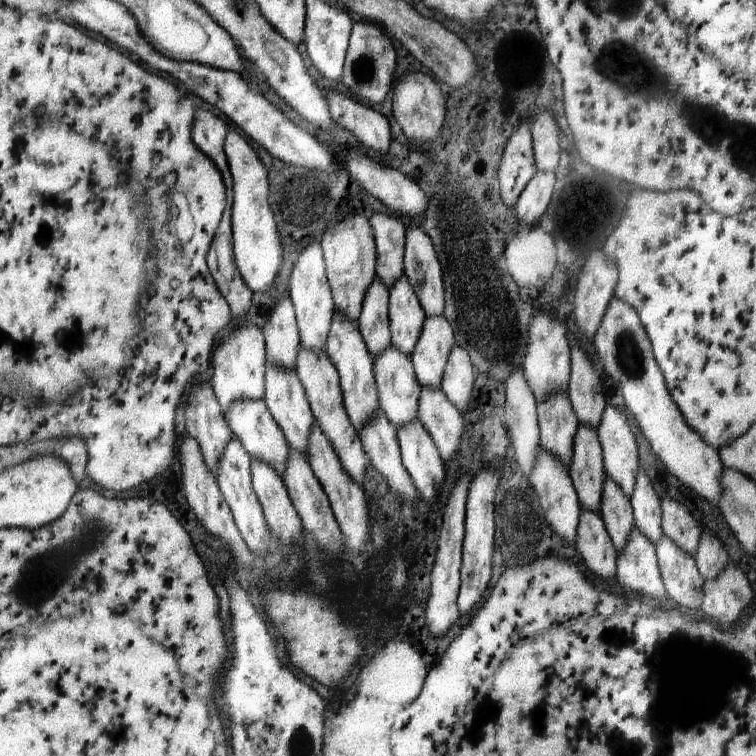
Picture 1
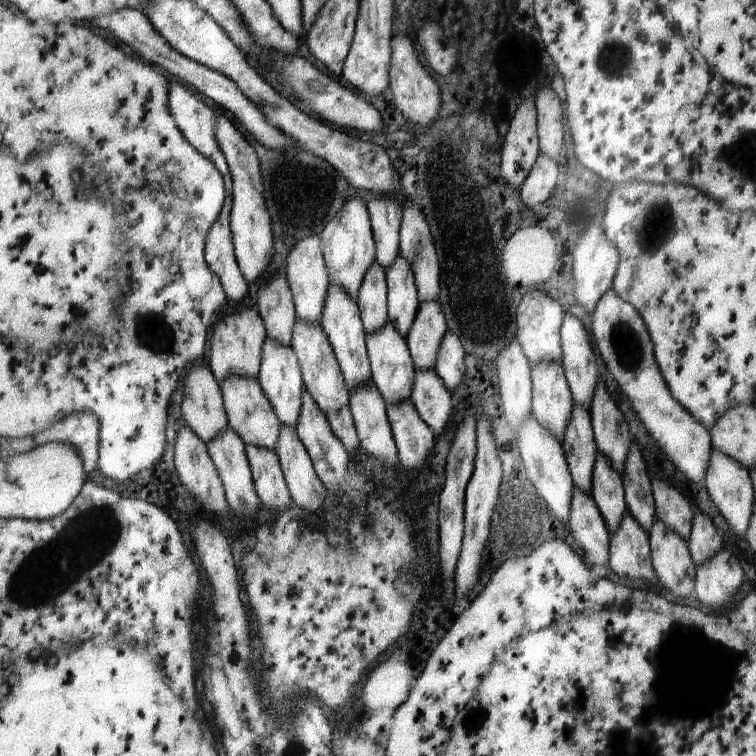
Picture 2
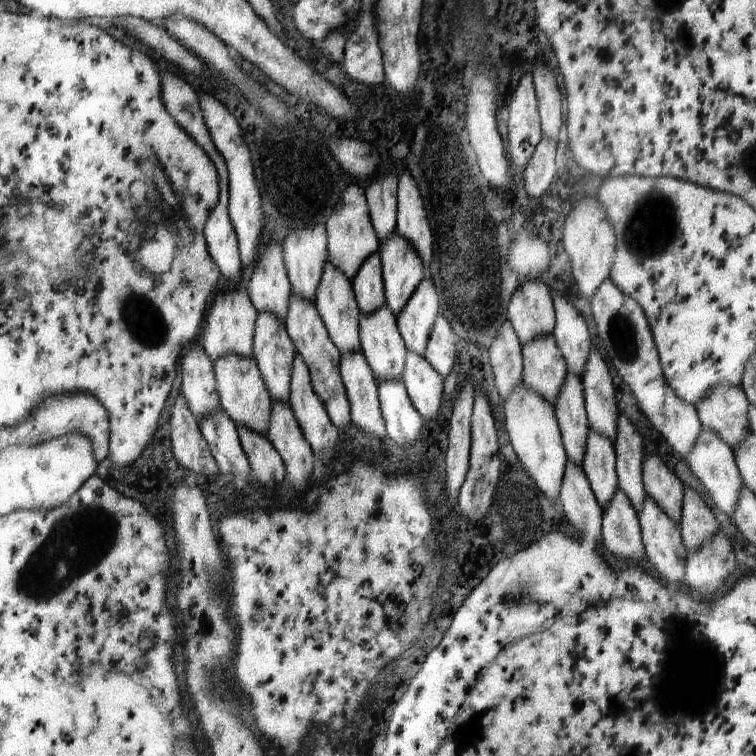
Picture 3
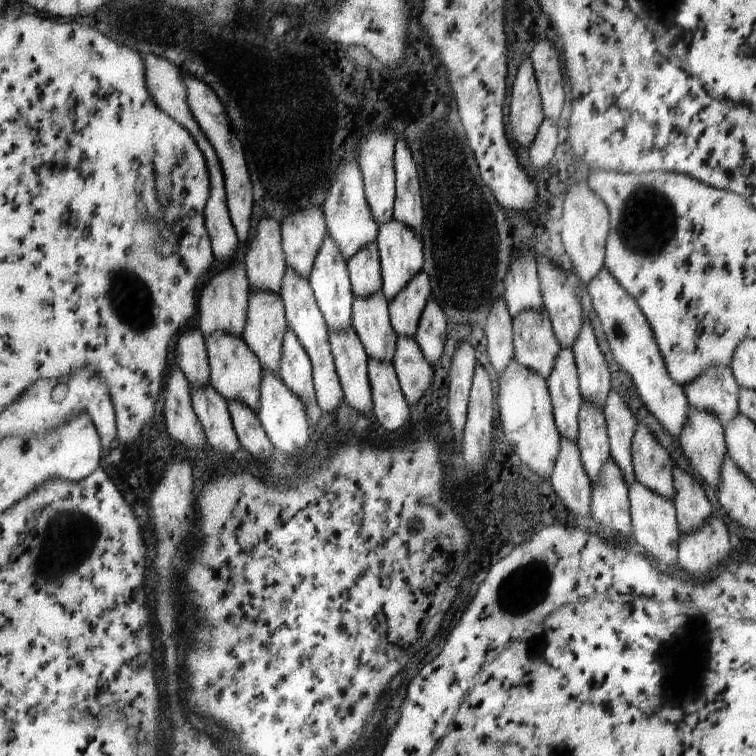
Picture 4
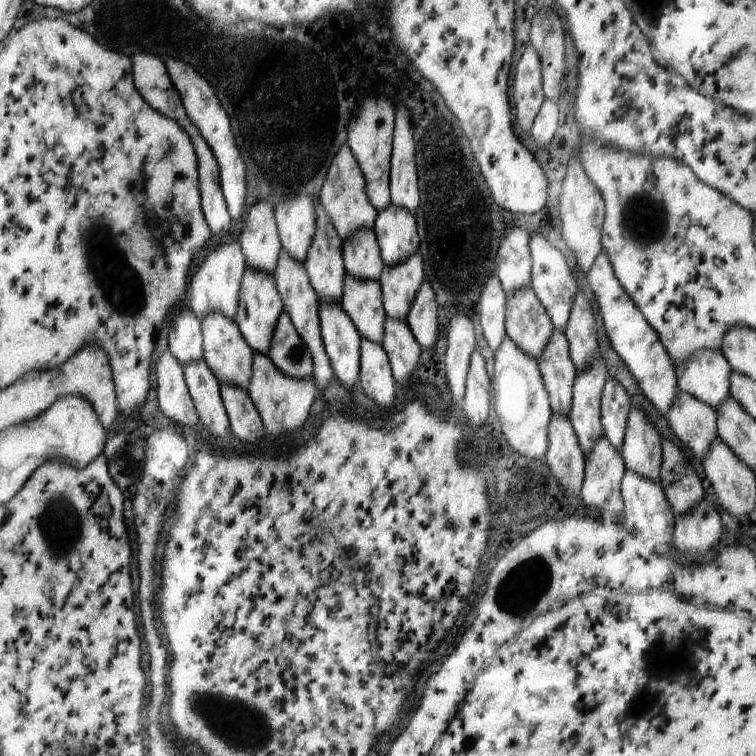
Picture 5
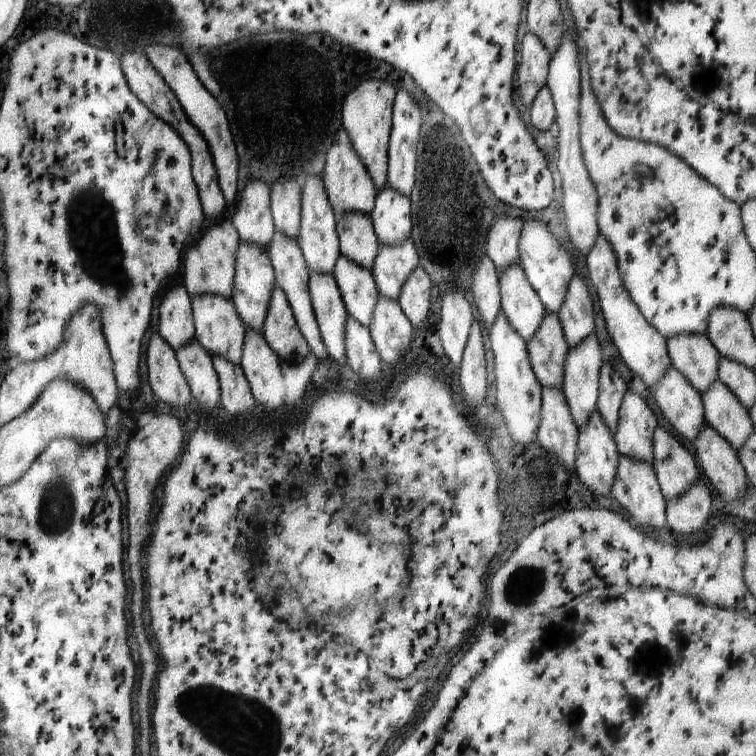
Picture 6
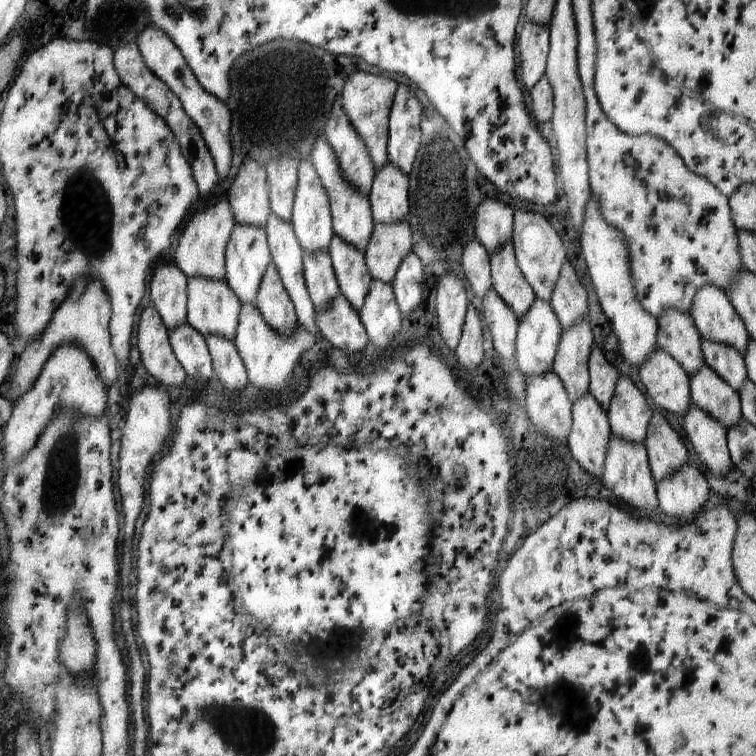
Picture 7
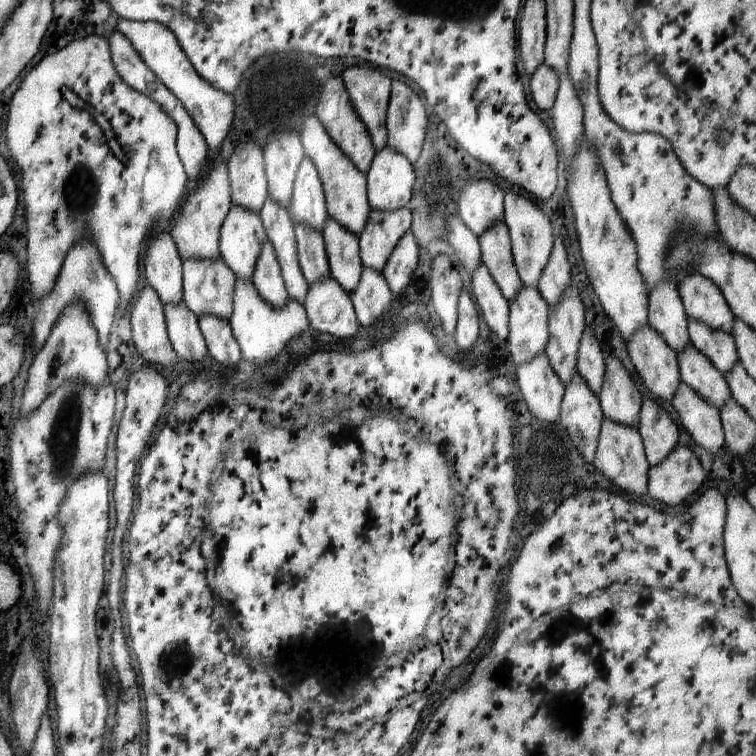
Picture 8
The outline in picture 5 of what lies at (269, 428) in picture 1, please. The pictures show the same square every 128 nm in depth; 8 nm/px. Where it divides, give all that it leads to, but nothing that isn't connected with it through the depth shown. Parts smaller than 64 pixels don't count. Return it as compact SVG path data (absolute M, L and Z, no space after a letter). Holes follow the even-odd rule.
M212 312L206 318L200 320L203 336L203 359L210 367L210 372L214 373L218 382L226 382L226 384L234 384L242 390L248 390L250 384L250 376L252 376L252 358L254 358L253 350L249 344L244 340L244 336L237 327L234 319L226 318Z

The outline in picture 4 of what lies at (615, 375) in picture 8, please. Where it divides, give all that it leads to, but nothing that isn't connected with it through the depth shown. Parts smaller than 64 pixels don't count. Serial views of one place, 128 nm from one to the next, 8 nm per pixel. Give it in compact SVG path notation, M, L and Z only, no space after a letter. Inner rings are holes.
M638 424L631 448L635 480L673 502L673 461L644 424Z

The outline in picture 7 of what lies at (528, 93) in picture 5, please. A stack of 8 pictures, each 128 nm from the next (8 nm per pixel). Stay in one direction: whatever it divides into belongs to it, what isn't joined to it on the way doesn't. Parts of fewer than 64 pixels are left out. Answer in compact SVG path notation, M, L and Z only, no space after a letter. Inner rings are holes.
M527 19L518 38L520 50L517 55L522 70L521 82L529 91L545 76L549 45L549 28Z

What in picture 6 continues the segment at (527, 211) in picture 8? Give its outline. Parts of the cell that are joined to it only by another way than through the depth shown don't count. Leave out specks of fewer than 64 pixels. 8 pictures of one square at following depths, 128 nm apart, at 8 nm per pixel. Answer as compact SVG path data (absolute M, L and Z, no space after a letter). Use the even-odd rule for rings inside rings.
M538 220L524 222L524 228L522 228L520 240L518 240L518 250L520 251L520 266L524 270L530 286L538 294L538 298L546 307L547 312L558 315L564 304L566 292L568 292L568 282L575 275L568 253L552 235L548 226L540 224Z

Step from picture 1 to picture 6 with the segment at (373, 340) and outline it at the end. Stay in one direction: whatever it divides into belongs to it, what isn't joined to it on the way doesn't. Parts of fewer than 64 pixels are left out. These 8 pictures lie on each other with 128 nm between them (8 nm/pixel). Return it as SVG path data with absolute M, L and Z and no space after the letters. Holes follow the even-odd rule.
M350 212L342 216L336 214L335 219L341 254L354 261L354 264L371 271L380 246L371 216Z

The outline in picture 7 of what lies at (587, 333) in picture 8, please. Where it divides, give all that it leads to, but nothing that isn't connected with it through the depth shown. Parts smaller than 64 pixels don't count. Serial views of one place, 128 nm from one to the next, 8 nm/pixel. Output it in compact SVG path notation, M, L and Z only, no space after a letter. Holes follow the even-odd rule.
M592 344L592 352L588 358L588 374L590 377L589 392L607 411L610 398L614 396L619 372L608 362L596 344Z

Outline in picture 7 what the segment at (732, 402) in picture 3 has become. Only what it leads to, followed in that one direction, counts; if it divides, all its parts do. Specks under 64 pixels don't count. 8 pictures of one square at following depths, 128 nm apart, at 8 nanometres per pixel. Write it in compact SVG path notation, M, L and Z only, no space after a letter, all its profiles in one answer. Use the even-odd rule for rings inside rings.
M668 308L657 321L657 346L675 358L688 376L692 376L692 372L698 372L706 361L700 348L701 334L692 317L674 308Z

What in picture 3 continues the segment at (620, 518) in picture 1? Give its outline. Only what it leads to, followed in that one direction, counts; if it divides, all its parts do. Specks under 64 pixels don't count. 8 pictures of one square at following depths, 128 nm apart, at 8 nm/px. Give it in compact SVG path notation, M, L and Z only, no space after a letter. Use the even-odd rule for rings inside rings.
M589 428L582 466L594 496L603 509L608 508L614 492L619 488L615 462L612 440Z

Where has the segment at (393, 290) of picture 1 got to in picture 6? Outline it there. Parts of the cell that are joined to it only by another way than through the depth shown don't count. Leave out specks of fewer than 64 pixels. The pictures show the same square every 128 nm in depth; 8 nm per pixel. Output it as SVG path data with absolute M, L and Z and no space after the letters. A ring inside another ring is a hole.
M386 184L377 190L374 208L370 214L376 236L381 244L396 246L411 238L411 202Z

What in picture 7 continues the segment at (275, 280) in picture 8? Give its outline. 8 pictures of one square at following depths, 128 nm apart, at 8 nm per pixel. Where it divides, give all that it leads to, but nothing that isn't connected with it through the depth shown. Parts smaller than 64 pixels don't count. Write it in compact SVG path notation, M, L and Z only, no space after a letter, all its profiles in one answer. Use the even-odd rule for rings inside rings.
M272 262L264 273L254 304L266 320L266 324L274 328L274 332L284 336L290 336L294 332L298 323L294 304Z

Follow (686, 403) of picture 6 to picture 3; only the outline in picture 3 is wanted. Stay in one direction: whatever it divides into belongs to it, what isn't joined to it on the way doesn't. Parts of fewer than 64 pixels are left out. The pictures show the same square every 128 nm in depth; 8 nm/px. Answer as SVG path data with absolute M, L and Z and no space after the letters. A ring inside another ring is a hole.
M702 427L702 432L700 432L698 440L694 442L690 454L685 457L685 461L698 480L702 482L706 498L716 504L718 510L724 512L726 516L732 516L738 496L740 496L740 490L742 490L742 486L745 486L742 476L738 472L736 460L734 460L733 449L716 432Z

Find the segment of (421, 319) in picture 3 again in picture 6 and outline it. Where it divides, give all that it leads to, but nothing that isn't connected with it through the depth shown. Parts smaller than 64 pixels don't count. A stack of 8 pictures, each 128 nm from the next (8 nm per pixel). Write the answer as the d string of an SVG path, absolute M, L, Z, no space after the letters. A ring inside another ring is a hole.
M411 238L396 246L380 243L371 270L379 294L397 301L402 284L408 280L408 274L412 274L418 264L419 258Z

